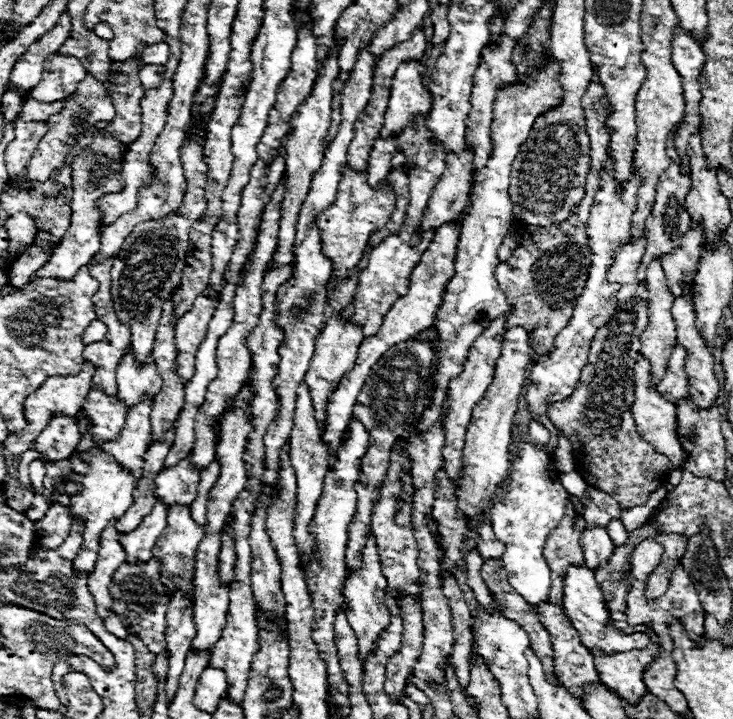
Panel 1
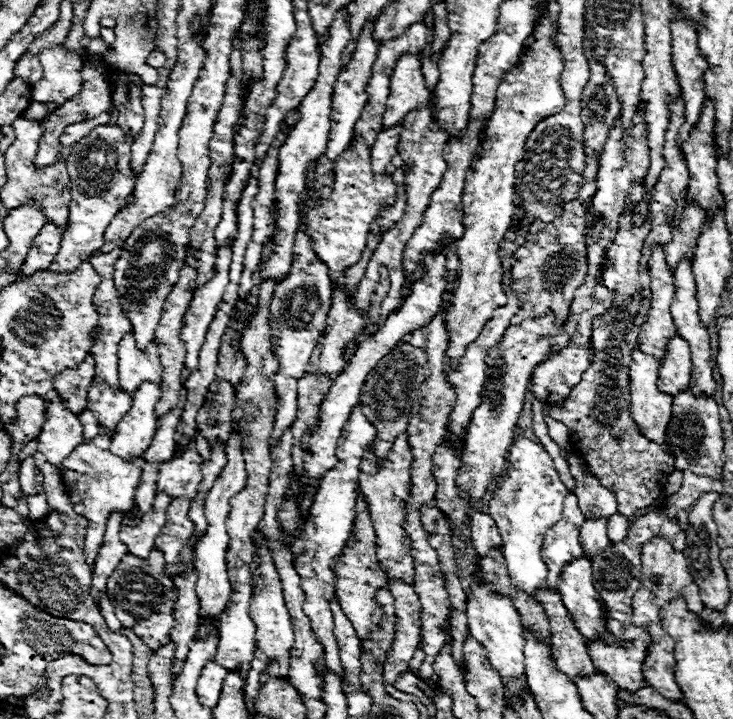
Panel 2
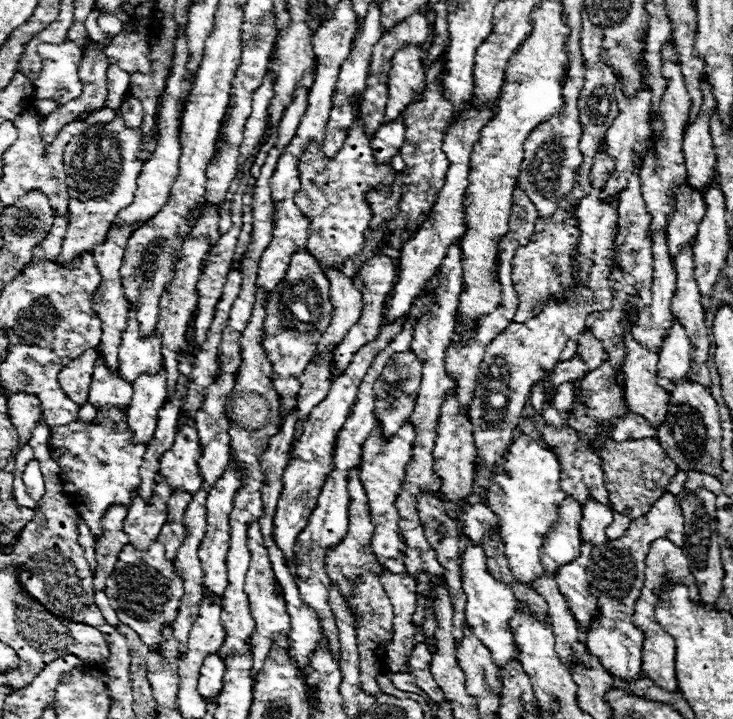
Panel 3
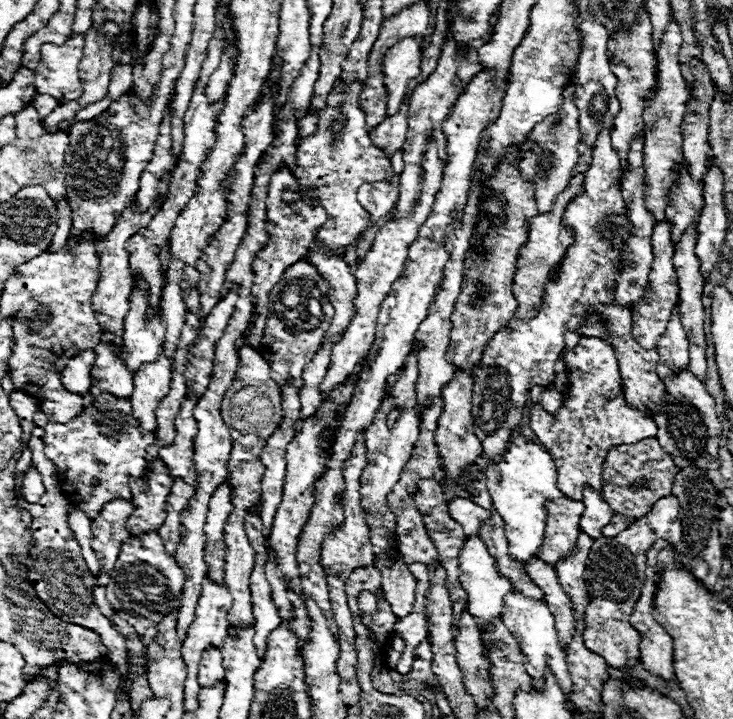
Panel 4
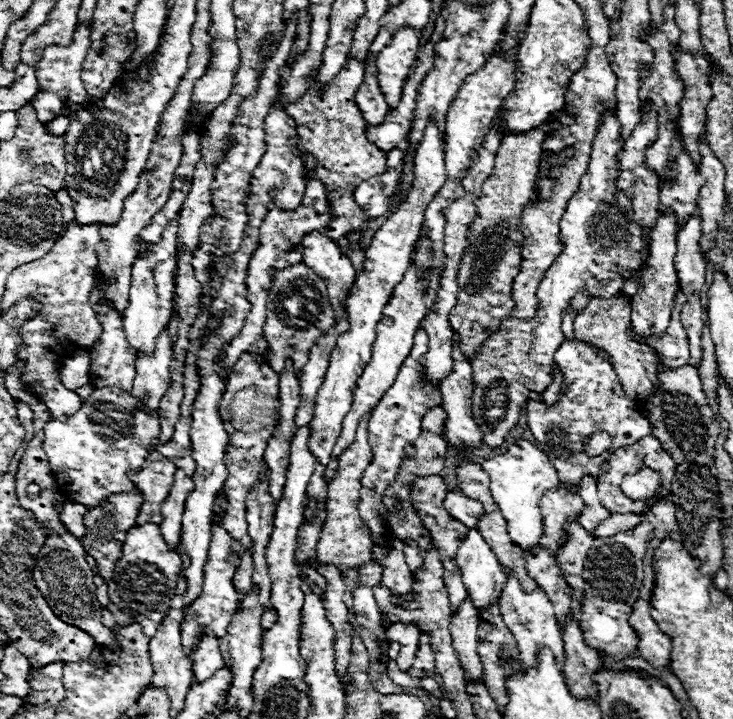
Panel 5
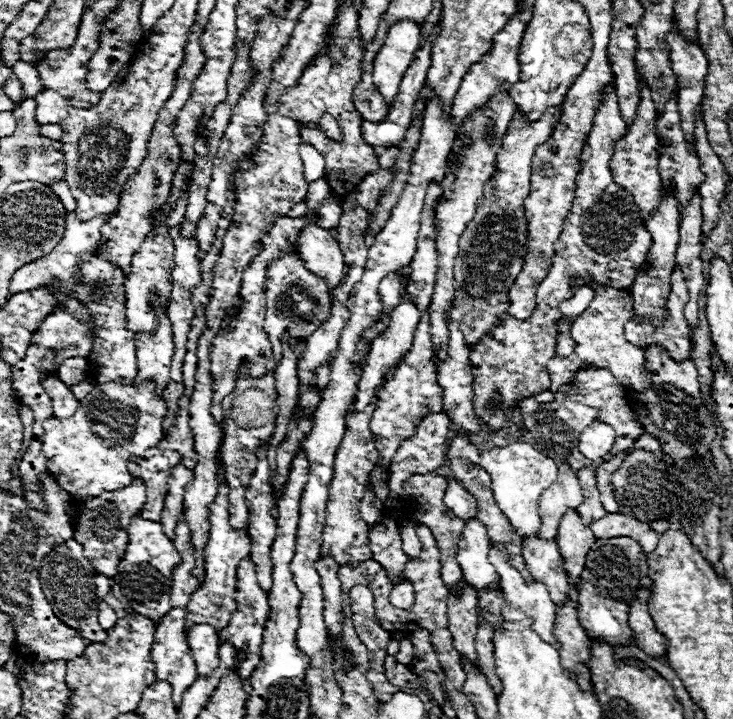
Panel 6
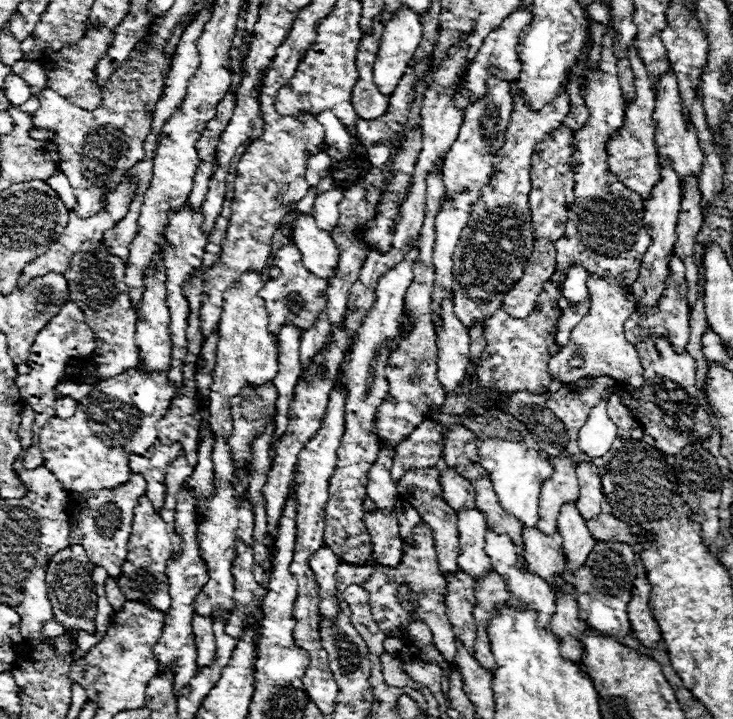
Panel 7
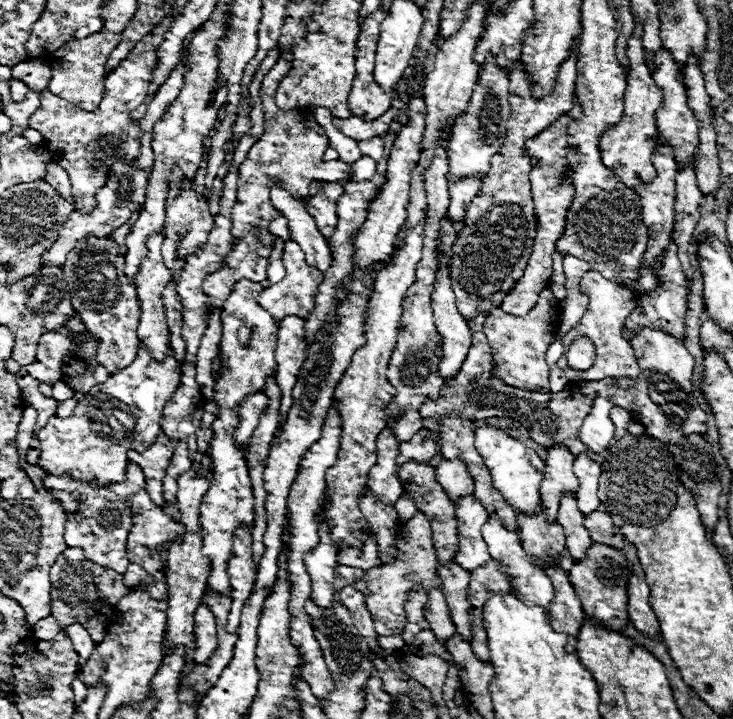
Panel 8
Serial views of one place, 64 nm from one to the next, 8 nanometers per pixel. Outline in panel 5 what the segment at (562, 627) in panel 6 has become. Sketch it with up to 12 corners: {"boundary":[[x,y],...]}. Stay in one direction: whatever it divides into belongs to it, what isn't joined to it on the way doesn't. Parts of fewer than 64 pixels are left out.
{"boundary":[[568,612],[562,628],[564,676],[572,696],[598,698],[602,666]]}

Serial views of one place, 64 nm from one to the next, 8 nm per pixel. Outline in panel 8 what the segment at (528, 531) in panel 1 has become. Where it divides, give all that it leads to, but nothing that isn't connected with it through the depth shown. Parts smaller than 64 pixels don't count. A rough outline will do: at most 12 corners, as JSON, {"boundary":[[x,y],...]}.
{"boundary":[[492,424],[476,448],[496,490],[514,510],[532,514],[544,462]]}

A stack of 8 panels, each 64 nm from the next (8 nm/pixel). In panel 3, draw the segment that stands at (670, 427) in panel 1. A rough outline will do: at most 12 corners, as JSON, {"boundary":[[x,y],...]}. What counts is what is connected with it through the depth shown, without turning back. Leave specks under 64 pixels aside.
{"boundary":[[624,338],[624,398],[654,428],[670,394],[656,382],[658,354]]}

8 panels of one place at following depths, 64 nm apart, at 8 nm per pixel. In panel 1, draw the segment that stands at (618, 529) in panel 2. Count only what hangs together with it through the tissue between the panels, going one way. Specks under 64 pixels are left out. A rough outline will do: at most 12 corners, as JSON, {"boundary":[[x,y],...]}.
{"boundary":[[620,518],[606,526],[616,546],[624,544],[628,532]]}

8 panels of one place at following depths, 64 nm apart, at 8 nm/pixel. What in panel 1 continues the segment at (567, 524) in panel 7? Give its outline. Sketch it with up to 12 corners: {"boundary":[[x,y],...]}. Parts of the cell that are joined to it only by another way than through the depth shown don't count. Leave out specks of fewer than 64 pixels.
{"boundary":[[572,566],[564,610],[588,650],[628,652],[646,634],[614,628],[594,572]]}

